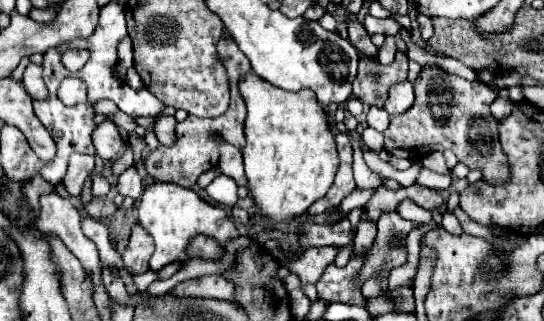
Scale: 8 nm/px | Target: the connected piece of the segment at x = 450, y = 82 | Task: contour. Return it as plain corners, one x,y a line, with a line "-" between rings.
422,66
414,82
416,100
410,110
390,116
390,126
384,132
384,148
388,154
404,154
418,160
432,150
450,150
470,170
482,170
486,182
508,182
506,158
498,142
498,120
490,114
490,104
498,92
482,82
468,82
460,76
444,72
440,66

